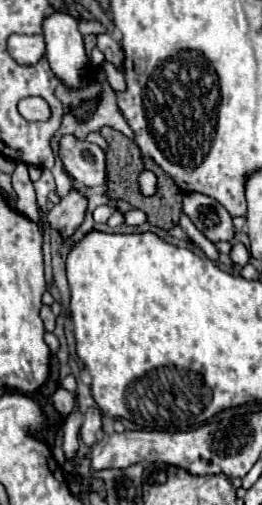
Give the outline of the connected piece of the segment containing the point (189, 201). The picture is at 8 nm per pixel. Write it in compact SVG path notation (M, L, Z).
M199 192L185 194L183 212L191 218L191 222L209 238L211 242L231 242L235 236L233 218L215 198L209 198Z

